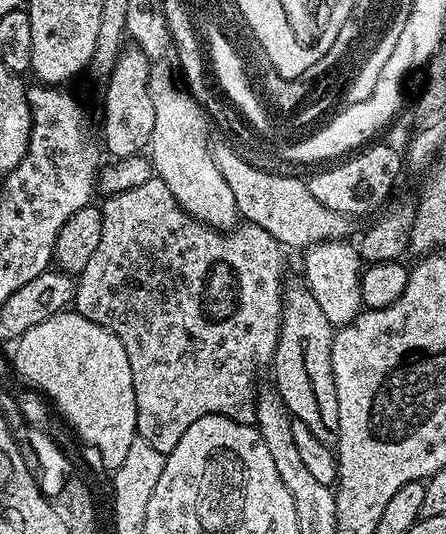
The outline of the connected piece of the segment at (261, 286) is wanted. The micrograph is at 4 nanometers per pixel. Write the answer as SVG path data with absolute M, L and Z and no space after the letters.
M157 177L144 181L144 185L136 185L132 189L128 189L119 195L112 195L103 198L100 203L102 209L102 232L100 233L100 245L96 245L96 253L92 253L92 258L88 260L88 265L84 265L82 271L77 272L76 282L74 284L74 301L73 310L78 311L84 317L88 317L88 321L96 321L96 325L100 325L104 329L108 329L116 337L120 337L120 345L124 345L124 353L128 353L128 365L132 369L132 389L136 393L136 421L138 422L138 438L148 441L148 445L152 445L152 449L156 449L156 453L167 456L172 453L172 449L176 449L176 441L180 441L180 437L184 437L184 432L188 430L188 425L192 425L192 421L200 421L200 417L208 417L209 415L223 415L237 423L254 423L256 417L256 386L254 382L258 379L258 366L261 363L269 364L274 357L274 350L278 344L278 339L282 336L282 296L284 294L284 282L282 278L286 275L286 255L282 244L276 241L276 237L272 237L272 233L268 233L264 229L260 229L260 225L239 222L237 226L228 231L220 231L216 227L209 227L208 224L200 222L199 219L193 219L176 201L176 197L172 195L172 189L168 189L168 185L164 185L164 181Z

